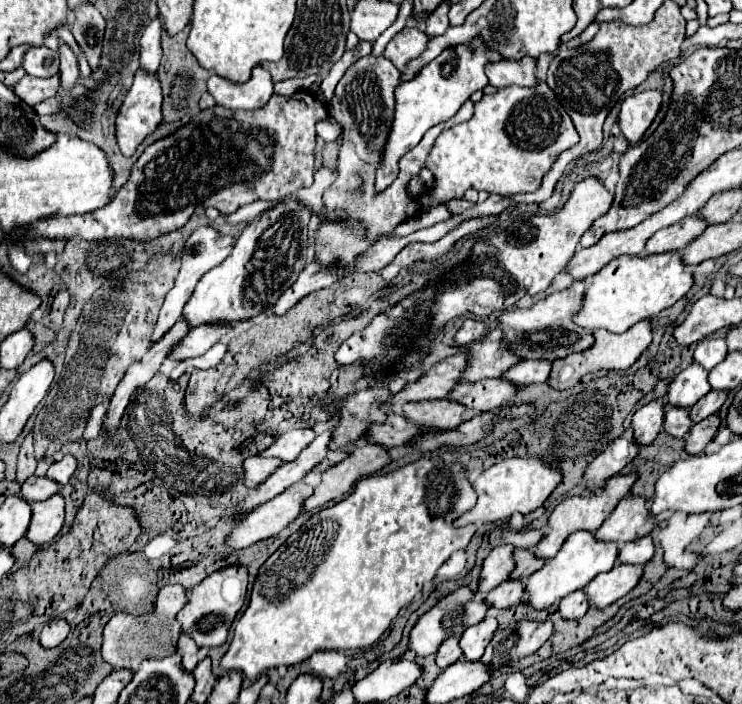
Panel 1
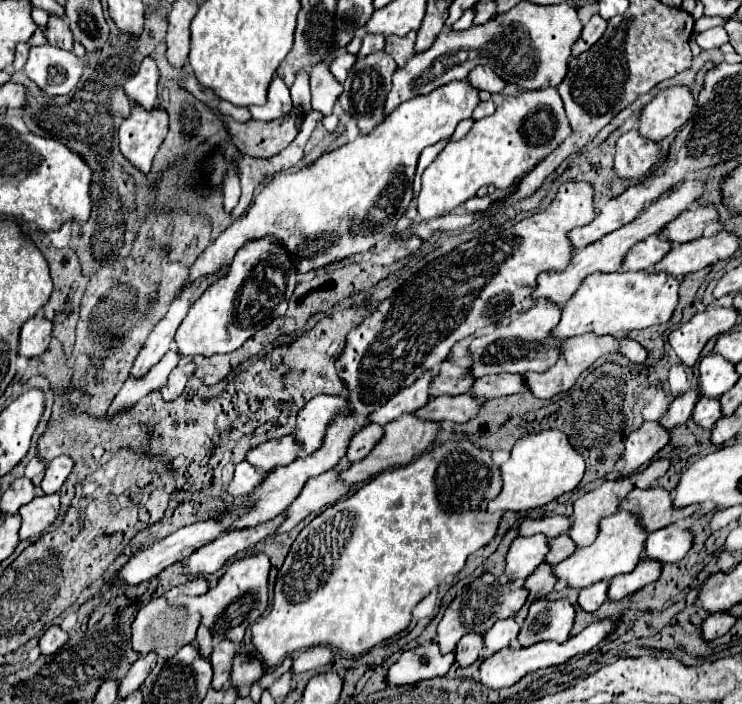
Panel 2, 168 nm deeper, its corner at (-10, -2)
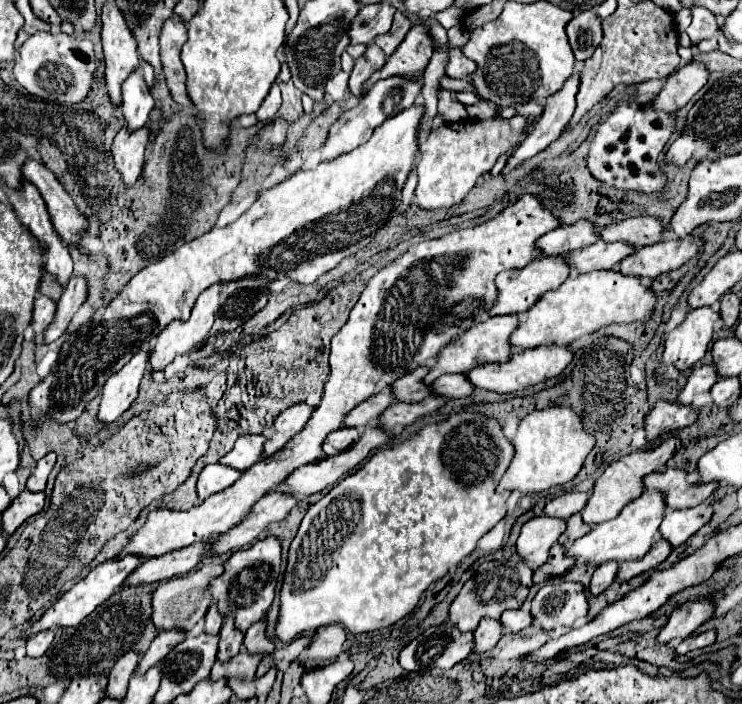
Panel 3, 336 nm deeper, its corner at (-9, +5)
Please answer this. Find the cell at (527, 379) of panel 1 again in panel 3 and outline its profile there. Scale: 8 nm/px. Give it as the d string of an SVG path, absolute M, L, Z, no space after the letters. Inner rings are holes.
M464 374L442 376L428 386L430 386L432 394L442 396L442 398L464 398L464 396L470 396L474 392L474 386L468 382L468 378Z

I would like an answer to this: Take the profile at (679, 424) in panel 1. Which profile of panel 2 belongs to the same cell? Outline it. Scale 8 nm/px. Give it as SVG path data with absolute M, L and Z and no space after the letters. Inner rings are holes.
M701 397L693 409L693 421L701 427L701 429L711 429L715 425L715 421L721 417L721 409L719 409L719 399L709 399L709 397Z

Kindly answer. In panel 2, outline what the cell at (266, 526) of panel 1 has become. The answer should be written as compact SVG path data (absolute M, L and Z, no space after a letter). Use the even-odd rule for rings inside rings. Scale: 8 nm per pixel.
M283 513L283 515L277 515L275 519L269 519L267 523L259 523L255 527L245 527L239 531L227 531L225 535L203 545L189 559L185 559L187 573L193 573L193 575L215 573L217 569L221 569L231 557L235 557L243 549L263 541L267 535L273 535L285 517L287 515Z

